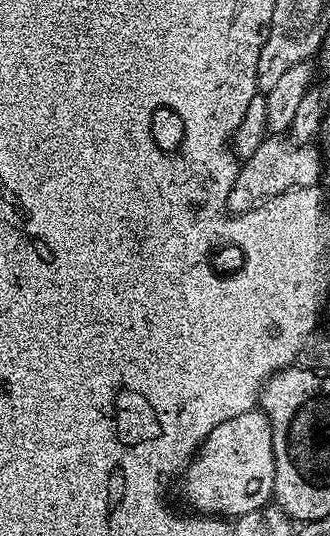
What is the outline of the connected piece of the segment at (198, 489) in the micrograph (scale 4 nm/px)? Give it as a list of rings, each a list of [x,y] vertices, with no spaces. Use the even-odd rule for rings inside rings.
[[[255,407],[244,411],[244,415],[224,419],[220,427],[212,427],[212,435],[204,439],[194,458],[185,466],[180,482],[182,481],[182,493],[186,496],[187,503],[194,508],[191,510],[195,514],[237,519],[240,515],[248,515],[248,511],[256,511],[273,498],[275,479],[276,459],[272,451],[272,427],[261,408]]]

